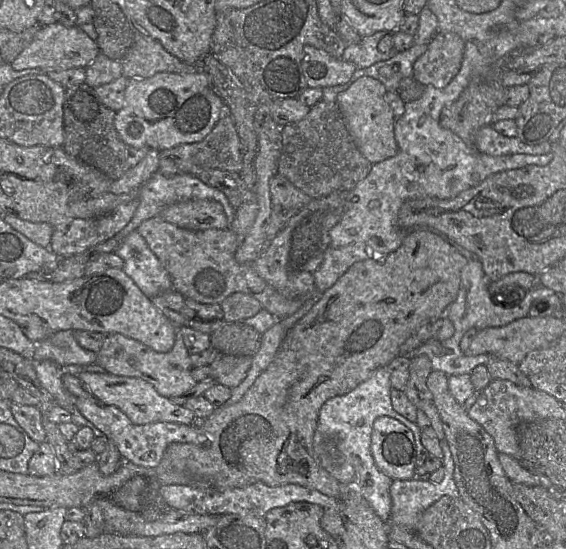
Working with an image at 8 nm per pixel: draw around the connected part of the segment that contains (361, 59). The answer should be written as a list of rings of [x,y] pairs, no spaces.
[[[376,32],[373,35],[362,37],[361,40],[352,45],[347,45],[342,60],[353,63],[358,69],[368,68],[377,62],[386,61],[397,54],[392,48],[388,53],[379,52],[377,46],[379,41],[388,32]]]

